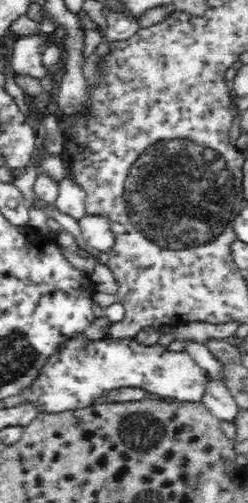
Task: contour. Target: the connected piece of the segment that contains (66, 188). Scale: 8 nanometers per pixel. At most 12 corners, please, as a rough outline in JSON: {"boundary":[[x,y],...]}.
{"boundary":[[71,154],[60,156],[65,177],[58,182],[62,213],[79,221],[86,214],[86,193],[77,182]]}

